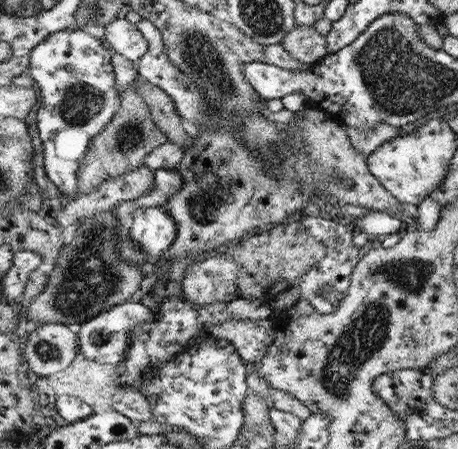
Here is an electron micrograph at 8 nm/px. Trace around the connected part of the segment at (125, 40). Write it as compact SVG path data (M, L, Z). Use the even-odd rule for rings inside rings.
M124 16L117 18L107 26L106 37L115 51L122 53L134 62L143 59L151 46L145 32Z

